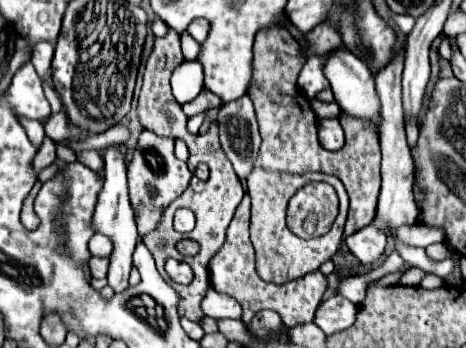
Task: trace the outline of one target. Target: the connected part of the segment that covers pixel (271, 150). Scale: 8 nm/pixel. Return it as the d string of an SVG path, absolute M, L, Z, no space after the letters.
M270 25L256 33L254 41L254 81L248 89L250 99L254 101L262 147L256 159L256 167L272 169L272 171L324 171L340 177L350 197L348 221L344 227L344 237L360 231L370 225L376 215L376 199L380 191L380 143L378 133L372 121L354 119L343 111L338 117L344 130L345 143L338 151L326 151L316 137L316 121L314 111L306 95L298 91L296 77L306 63L306 57L298 45L298 41L286 31L282 25Z

